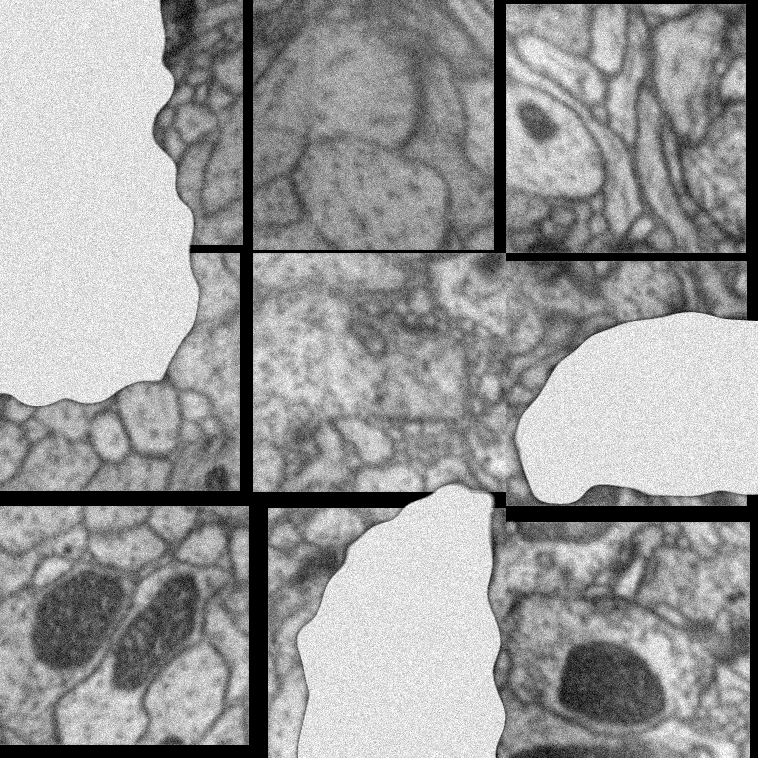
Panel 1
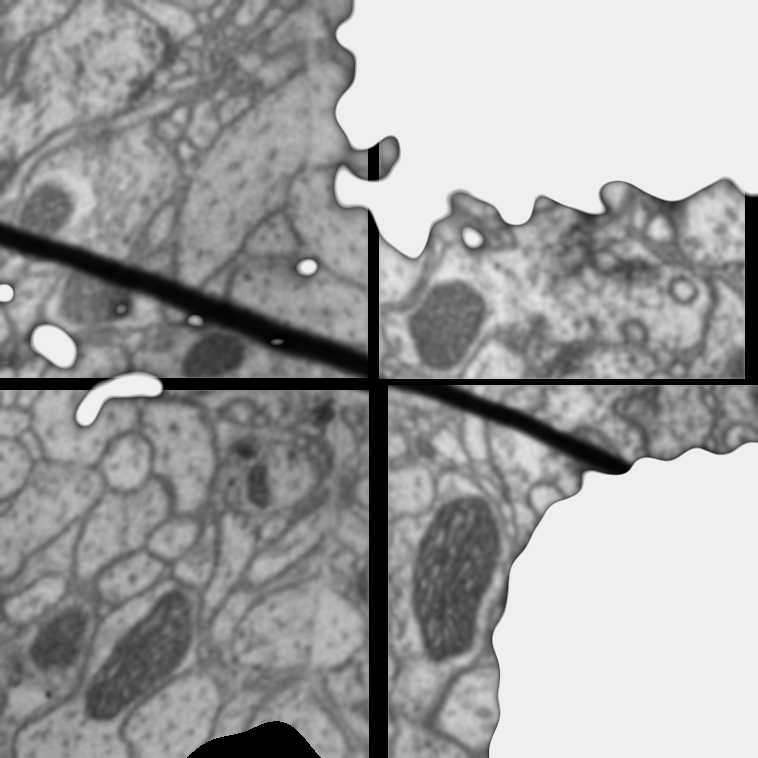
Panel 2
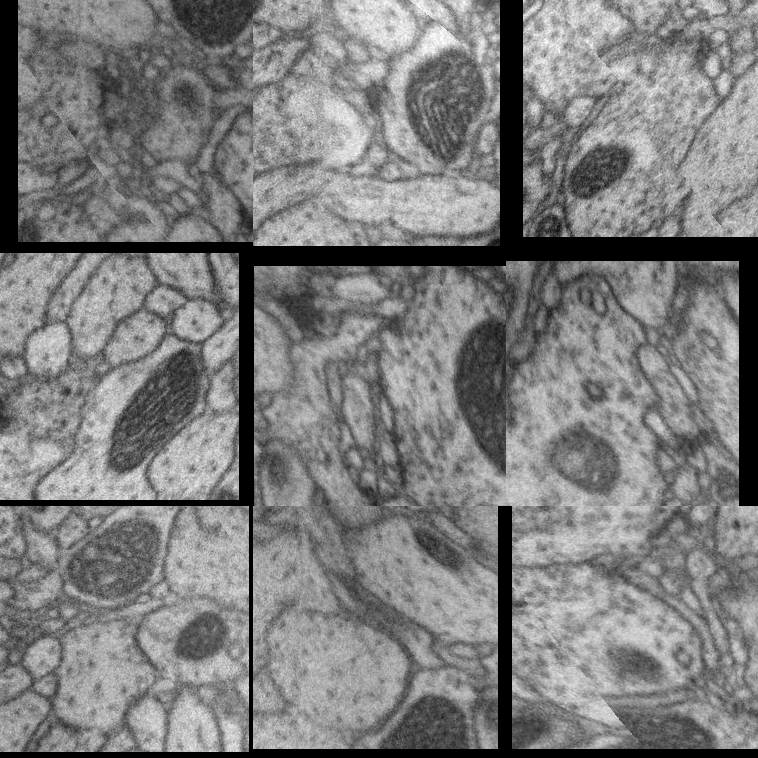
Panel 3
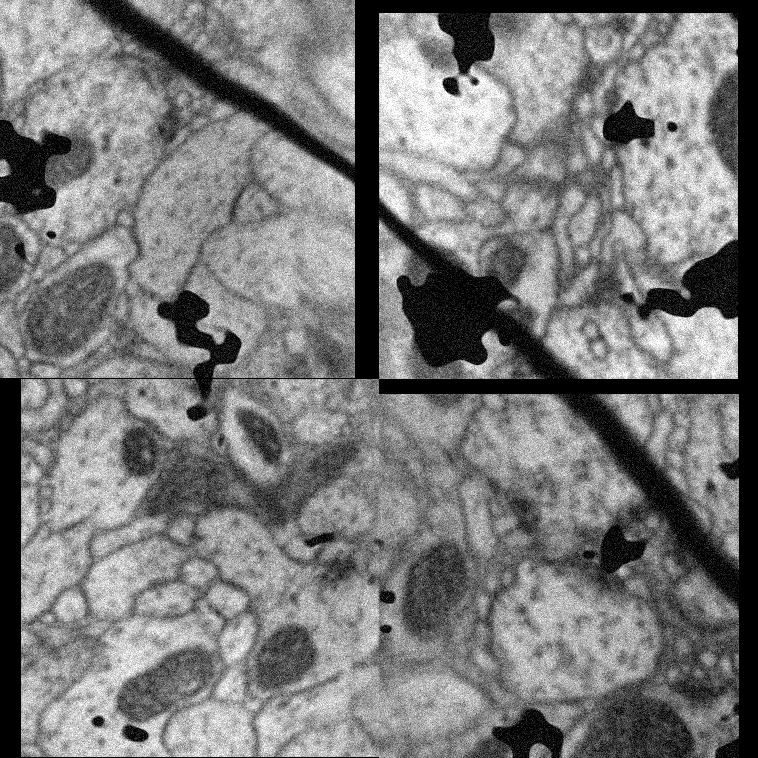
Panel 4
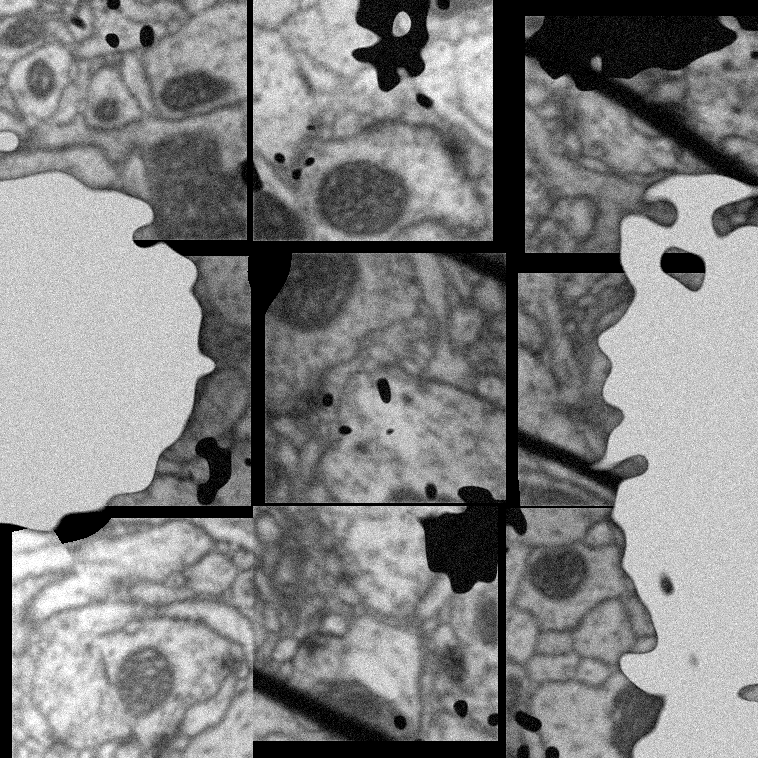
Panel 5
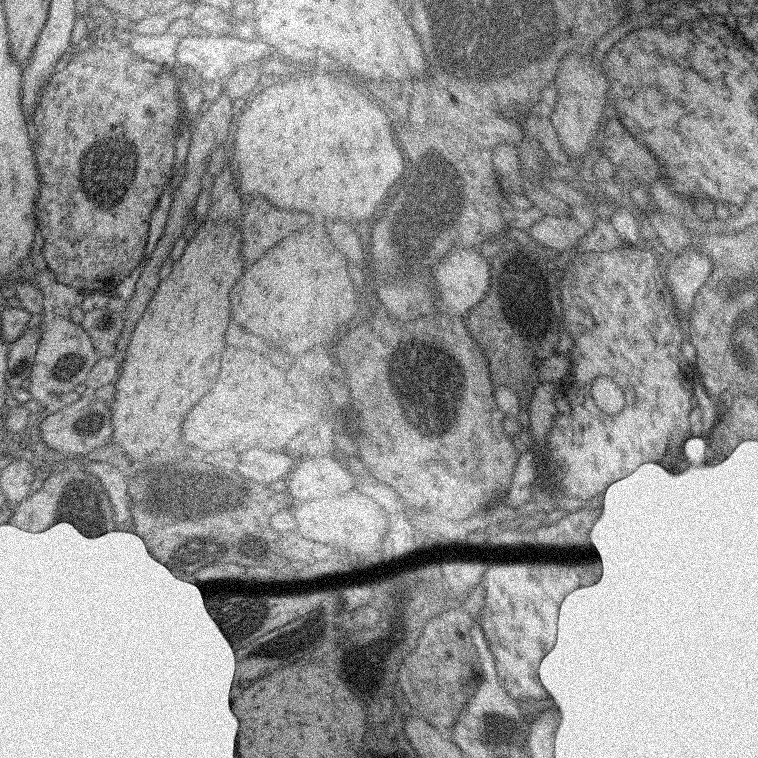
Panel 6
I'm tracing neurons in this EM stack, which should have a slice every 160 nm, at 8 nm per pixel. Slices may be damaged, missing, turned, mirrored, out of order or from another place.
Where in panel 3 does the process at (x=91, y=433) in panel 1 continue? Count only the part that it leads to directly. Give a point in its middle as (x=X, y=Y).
(x=147, y=720)

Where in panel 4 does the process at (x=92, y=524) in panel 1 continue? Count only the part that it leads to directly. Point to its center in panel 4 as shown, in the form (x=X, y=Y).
(x=111, y=586)

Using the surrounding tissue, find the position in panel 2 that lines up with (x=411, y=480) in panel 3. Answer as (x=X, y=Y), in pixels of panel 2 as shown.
(x=670, y=237)

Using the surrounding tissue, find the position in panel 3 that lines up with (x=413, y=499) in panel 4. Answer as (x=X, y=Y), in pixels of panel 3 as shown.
(x=157, y=210)

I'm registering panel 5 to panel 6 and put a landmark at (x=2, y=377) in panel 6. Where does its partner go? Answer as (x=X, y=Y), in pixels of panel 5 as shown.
(x=47, y=14)

